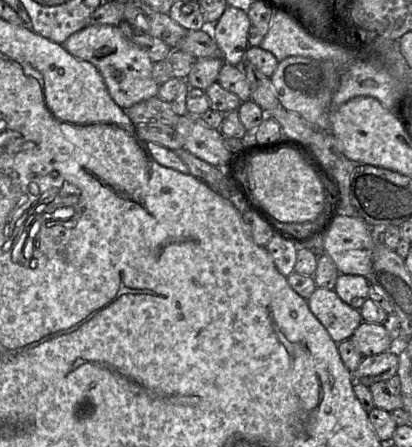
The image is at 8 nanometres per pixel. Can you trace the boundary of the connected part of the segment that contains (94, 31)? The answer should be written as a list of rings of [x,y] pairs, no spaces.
[[[93,24],[71,34],[62,44],[79,60],[93,64],[102,75],[111,98],[122,109],[157,96],[159,86],[152,77],[154,62],[146,49],[126,38],[115,25]]]

